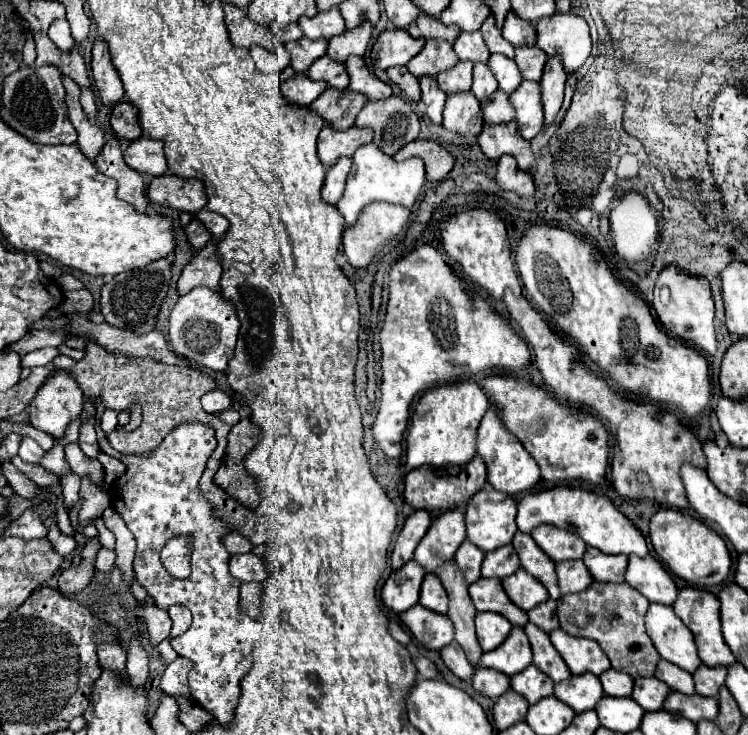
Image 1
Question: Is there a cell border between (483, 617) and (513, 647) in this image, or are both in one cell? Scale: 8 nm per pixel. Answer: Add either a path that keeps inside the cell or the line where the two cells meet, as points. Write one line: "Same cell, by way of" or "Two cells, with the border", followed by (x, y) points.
Two cells, with the border (483, 653), (499, 648), (500, 644), (503, 644), (504, 640), (508, 639), (513, 627)

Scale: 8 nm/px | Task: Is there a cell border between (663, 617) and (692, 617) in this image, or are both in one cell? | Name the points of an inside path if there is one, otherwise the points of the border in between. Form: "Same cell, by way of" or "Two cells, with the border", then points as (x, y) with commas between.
Two cells, with the border (672, 607), (676, 616), (692, 631), (698, 649), (698, 656), (703, 663)

